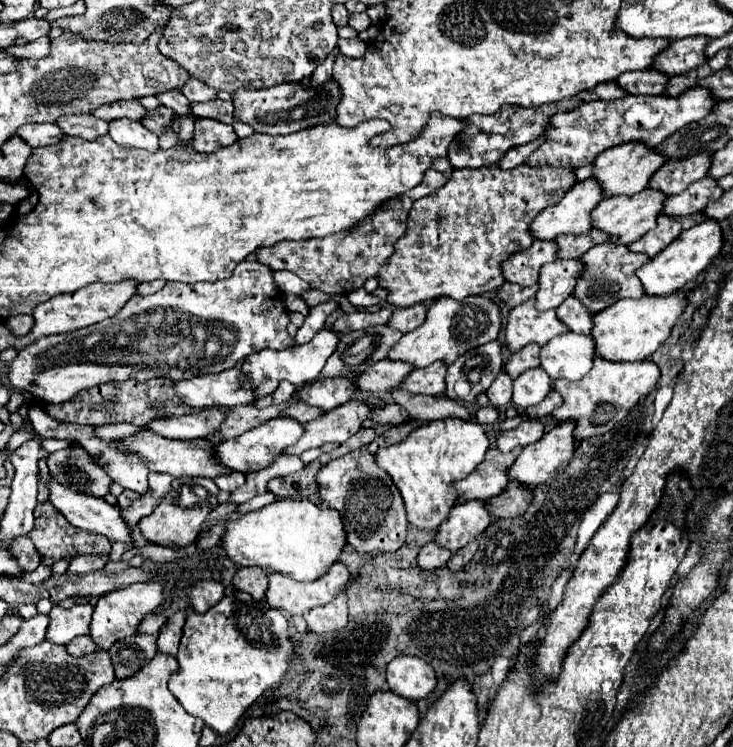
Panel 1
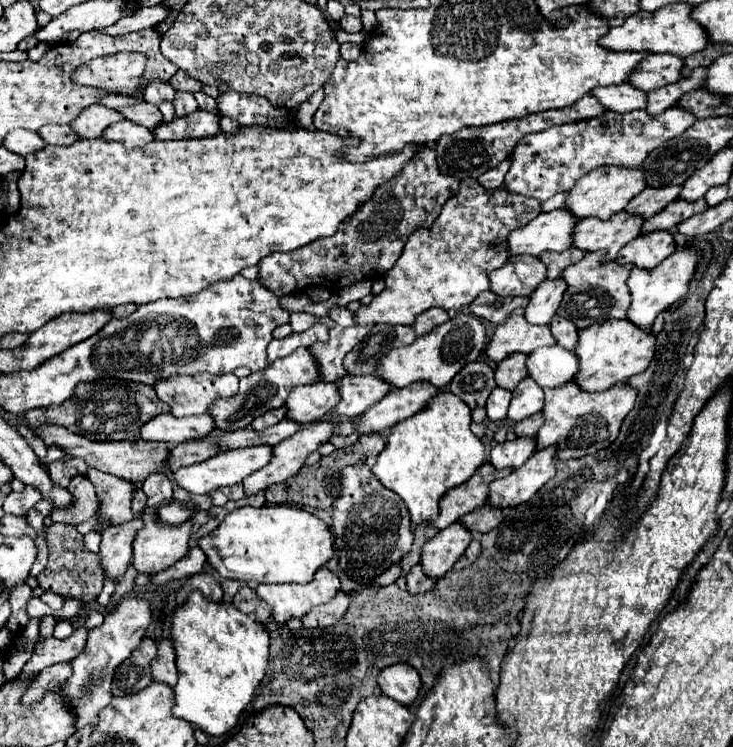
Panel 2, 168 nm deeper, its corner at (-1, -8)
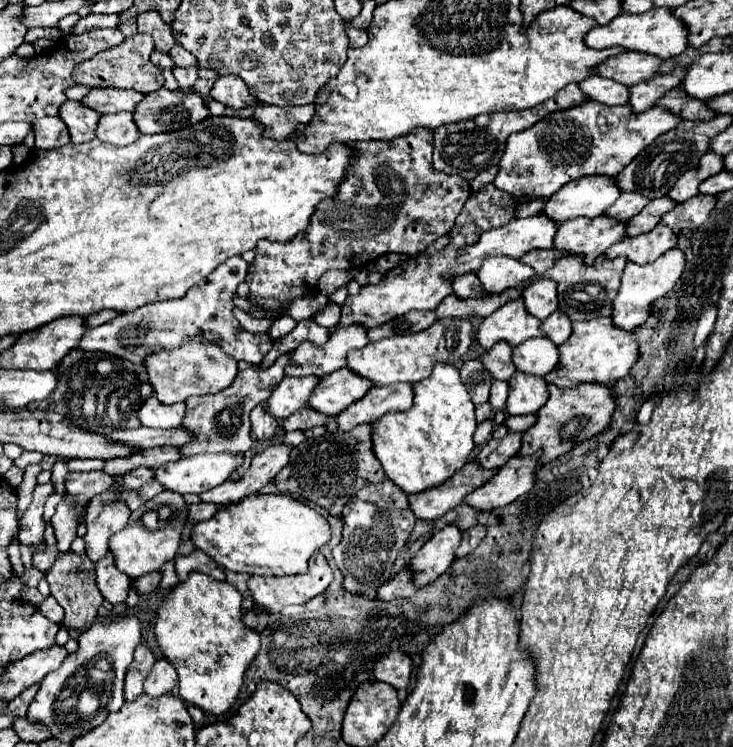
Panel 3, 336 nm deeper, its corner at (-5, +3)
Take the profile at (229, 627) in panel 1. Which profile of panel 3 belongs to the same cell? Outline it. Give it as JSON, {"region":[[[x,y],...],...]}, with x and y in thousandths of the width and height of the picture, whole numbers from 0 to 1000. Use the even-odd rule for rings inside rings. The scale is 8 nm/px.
{"region":[[[261,766],[252,779],[239,784],[222,809],[214,817],[214,830],[211,830],[211,854],[217,859],[217,867],[231,884],[231,889],[241,897],[244,905],[244,929],[250,937],[271,945],[277,953],[288,956],[304,956],[310,953],[329,924],[334,897],[345,886],[345,881],[353,873],[356,865],[356,851],[345,846],[342,841],[334,841],[329,833],[329,806],[332,798],[321,784],[312,779],[299,779],[282,768],[274,766]]]}

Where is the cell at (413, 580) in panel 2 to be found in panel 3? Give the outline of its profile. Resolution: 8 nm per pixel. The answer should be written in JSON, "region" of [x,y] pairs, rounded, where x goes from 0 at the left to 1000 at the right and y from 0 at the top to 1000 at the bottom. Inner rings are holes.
{"region":[[[558,760],[544,763],[528,782],[523,782],[514,790],[517,803],[536,803],[536,801],[561,801],[569,793],[569,787],[561,782],[561,766]]]}

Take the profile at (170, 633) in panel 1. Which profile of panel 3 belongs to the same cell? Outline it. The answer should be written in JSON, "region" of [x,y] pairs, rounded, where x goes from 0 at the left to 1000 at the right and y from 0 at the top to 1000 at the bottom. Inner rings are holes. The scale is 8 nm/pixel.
{"region":[[[217,884],[209,897],[203,900],[201,910],[198,910],[198,929],[203,934],[217,934],[222,929],[236,926],[236,921],[241,918],[241,905],[239,905],[239,894],[233,894],[233,889],[228,889],[228,884]]]}

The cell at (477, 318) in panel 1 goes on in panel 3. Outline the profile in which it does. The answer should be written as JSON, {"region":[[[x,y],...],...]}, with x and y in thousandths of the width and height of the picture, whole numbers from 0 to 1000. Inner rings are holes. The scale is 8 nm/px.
{"region":[[[604,426],[572,447],[523,452],[517,458],[503,458],[492,469],[479,469],[473,474],[473,493],[487,503],[506,509],[509,517],[528,517],[539,511],[566,514],[588,501],[593,485],[626,485],[643,463],[643,450],[645,436],[640,428]]]}

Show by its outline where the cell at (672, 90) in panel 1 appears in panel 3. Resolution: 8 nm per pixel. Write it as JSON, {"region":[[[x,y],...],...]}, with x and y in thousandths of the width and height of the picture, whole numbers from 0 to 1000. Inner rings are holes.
{"region":[[[891,102],[891,104],[858,118],[858,142],[864,150],[872,153],[872,150],[888,145],[894,139],[894,134],[899,134],[899,129],[905,129],[907,123],[910,123],[910,118],[905,115],[905,102]]]}

